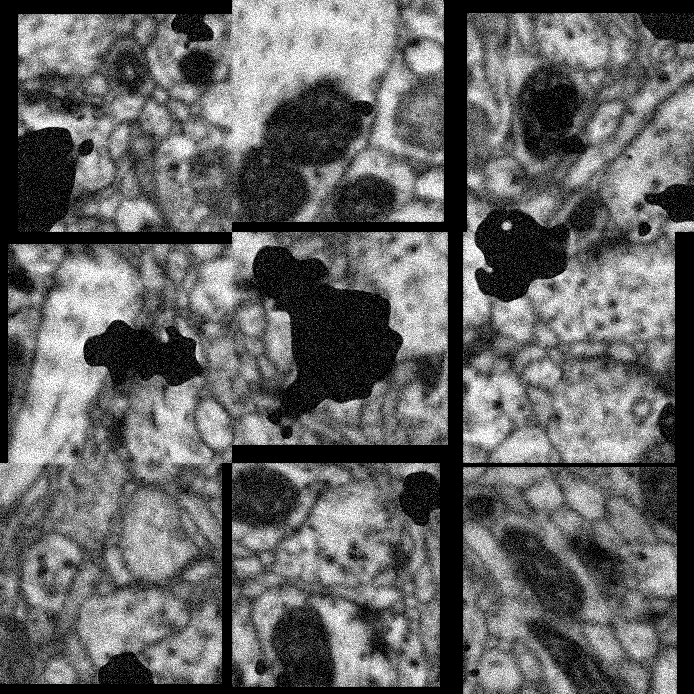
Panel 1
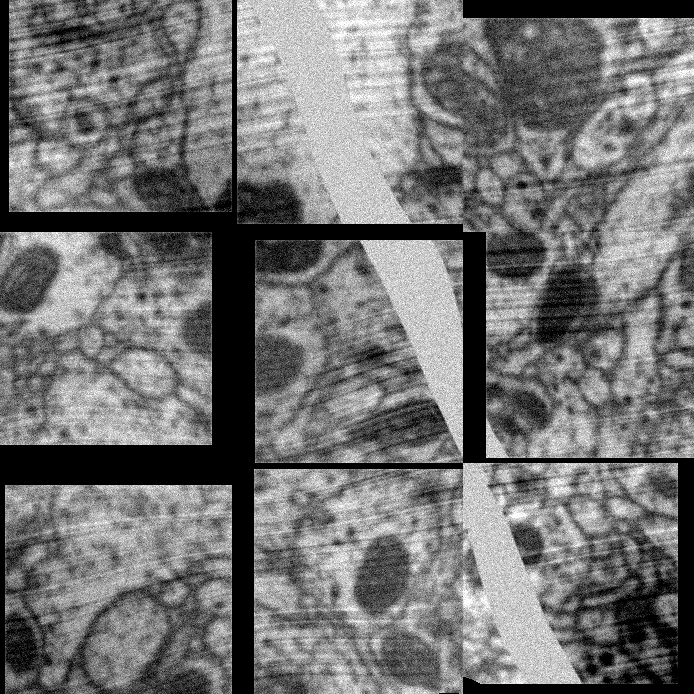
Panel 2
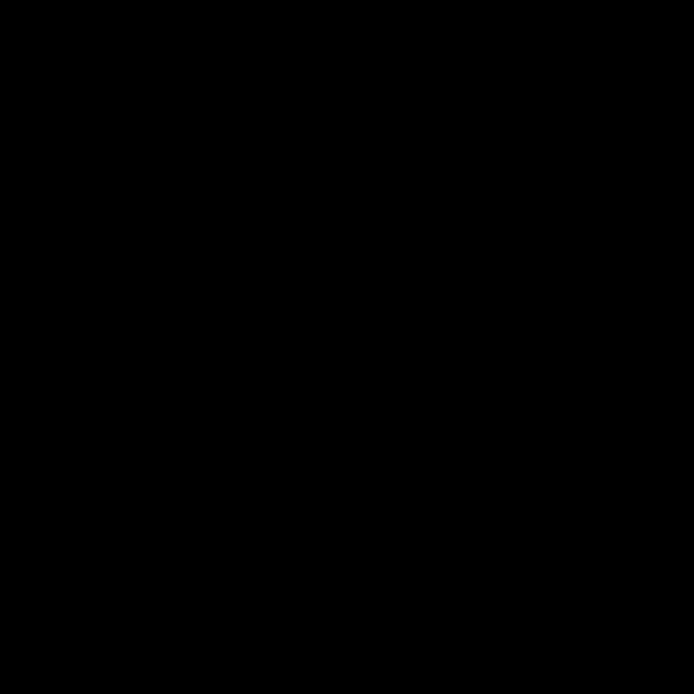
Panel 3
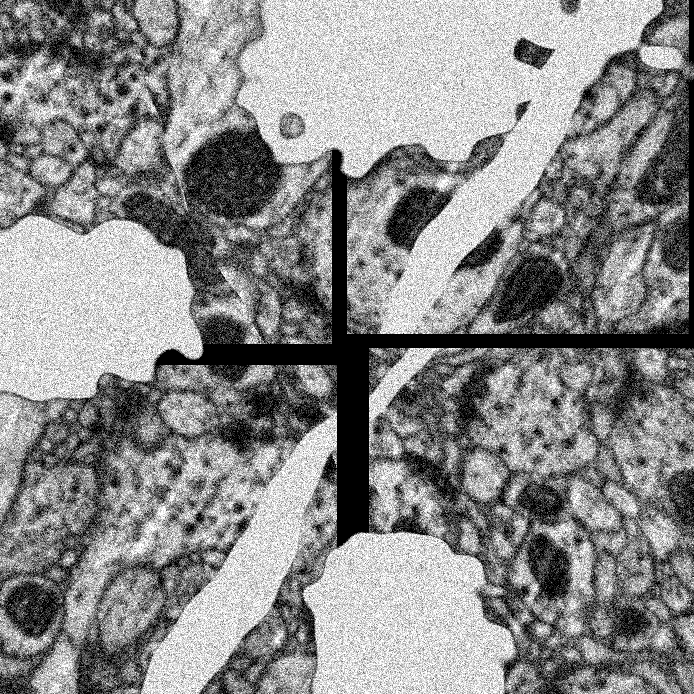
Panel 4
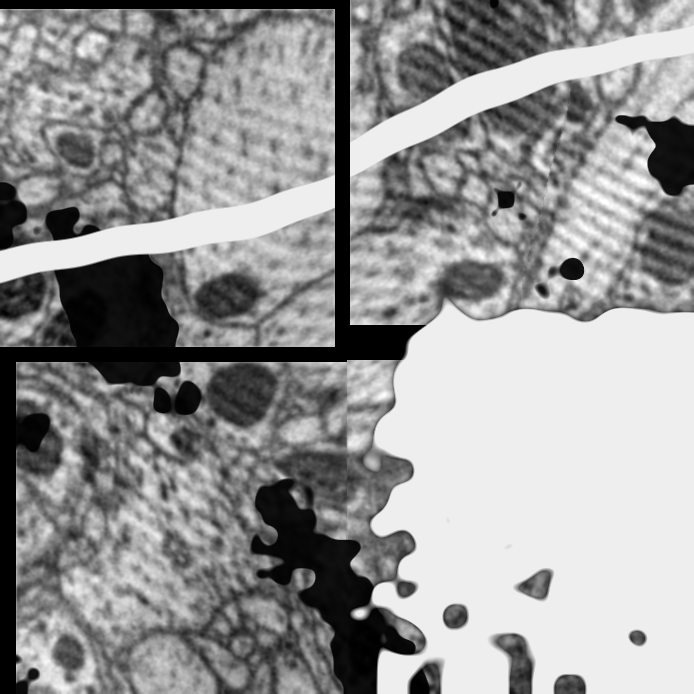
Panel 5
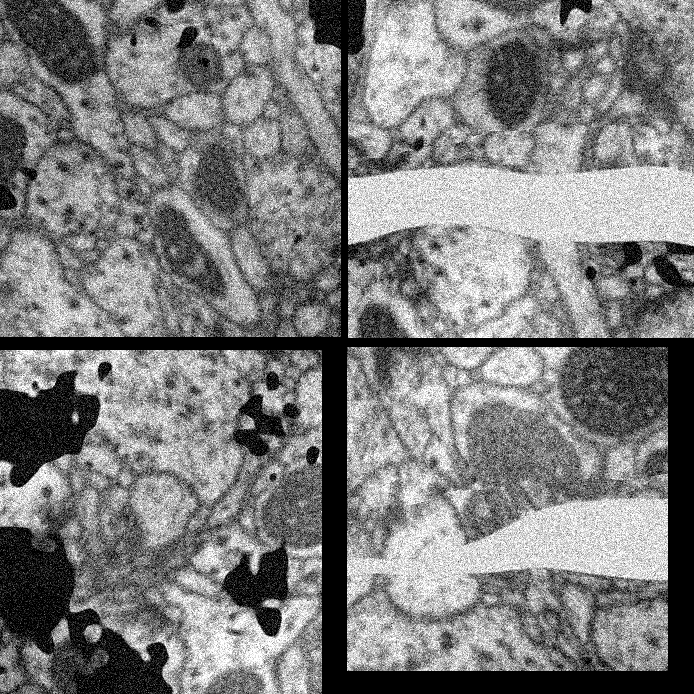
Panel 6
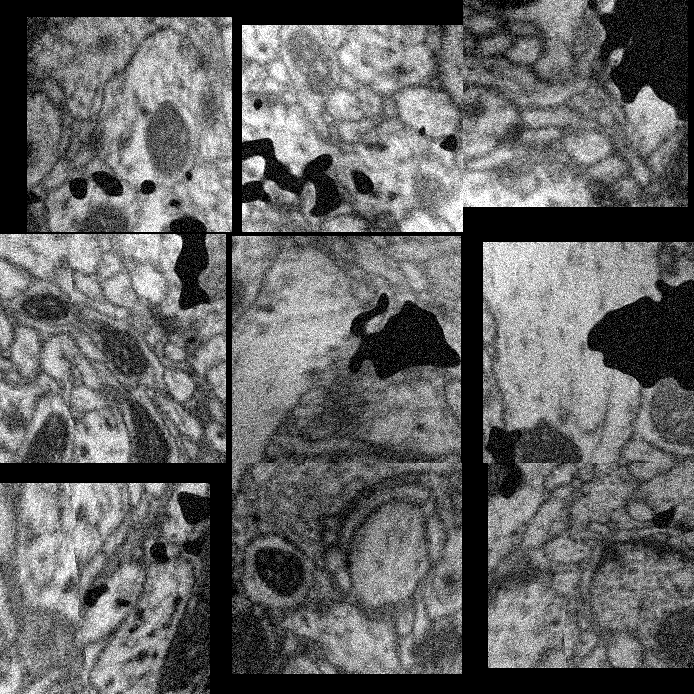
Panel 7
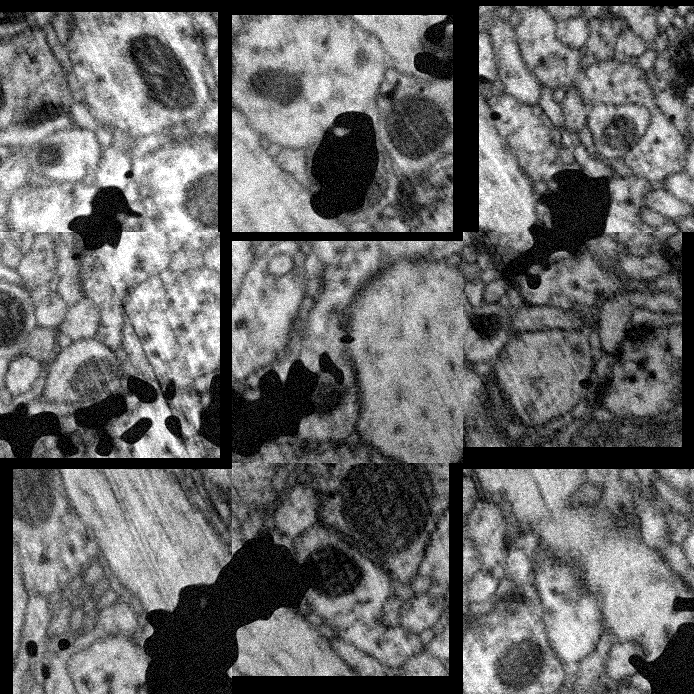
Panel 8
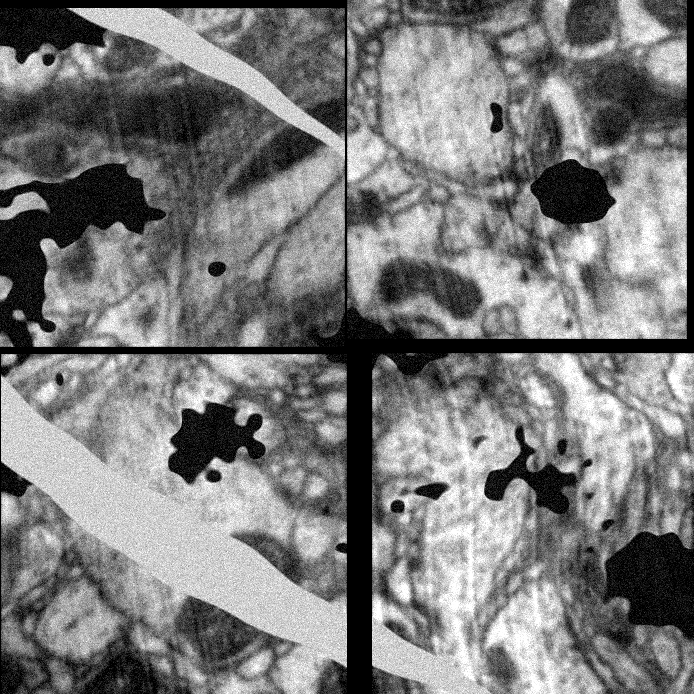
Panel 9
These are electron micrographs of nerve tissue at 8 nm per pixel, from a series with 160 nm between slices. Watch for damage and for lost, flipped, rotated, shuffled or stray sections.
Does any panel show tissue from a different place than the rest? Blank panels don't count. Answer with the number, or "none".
9

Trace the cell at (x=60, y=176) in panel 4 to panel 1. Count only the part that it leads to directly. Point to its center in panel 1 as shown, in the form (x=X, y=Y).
(x=139, y=220)

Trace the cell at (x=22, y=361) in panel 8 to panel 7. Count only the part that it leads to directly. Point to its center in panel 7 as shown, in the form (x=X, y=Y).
(x=180, y=385)

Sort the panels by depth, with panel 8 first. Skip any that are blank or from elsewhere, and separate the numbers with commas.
8, 5, 2, 4, 7, 1, 6

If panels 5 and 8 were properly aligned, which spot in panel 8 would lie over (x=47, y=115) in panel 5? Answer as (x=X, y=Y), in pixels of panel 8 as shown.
(x=628, y=102)

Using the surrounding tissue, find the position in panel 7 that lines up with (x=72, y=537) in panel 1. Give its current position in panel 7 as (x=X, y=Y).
(x=291, y=529)

